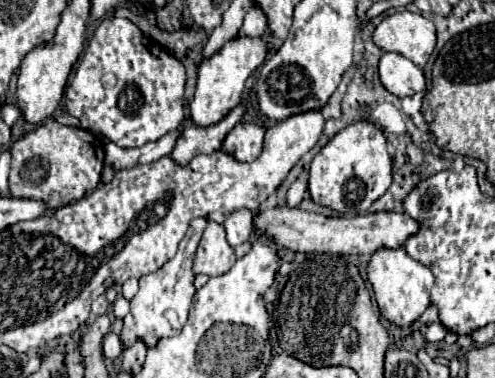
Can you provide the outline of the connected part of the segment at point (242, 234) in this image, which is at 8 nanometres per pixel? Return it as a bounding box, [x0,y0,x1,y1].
[223,209,253,247]

